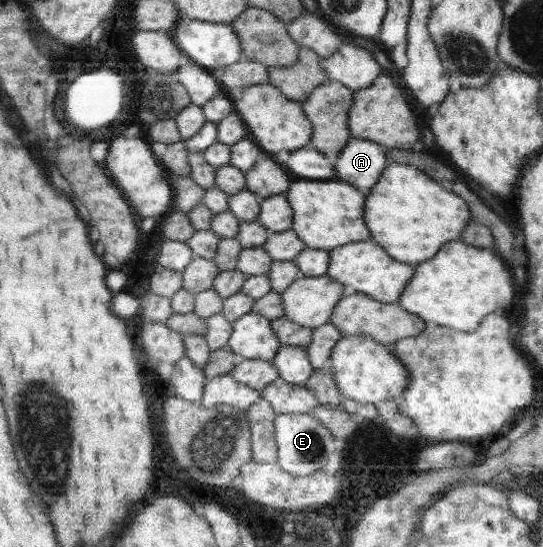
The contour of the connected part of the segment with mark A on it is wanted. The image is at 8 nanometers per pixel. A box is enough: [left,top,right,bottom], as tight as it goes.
[333,137,386,196]

